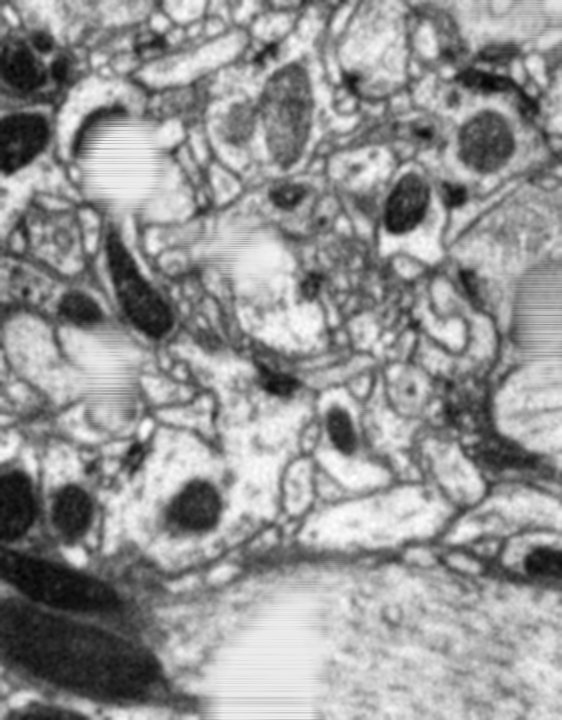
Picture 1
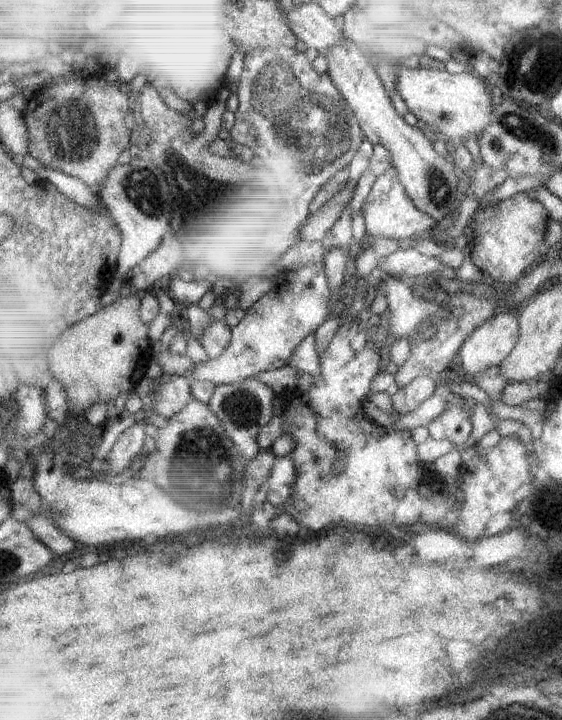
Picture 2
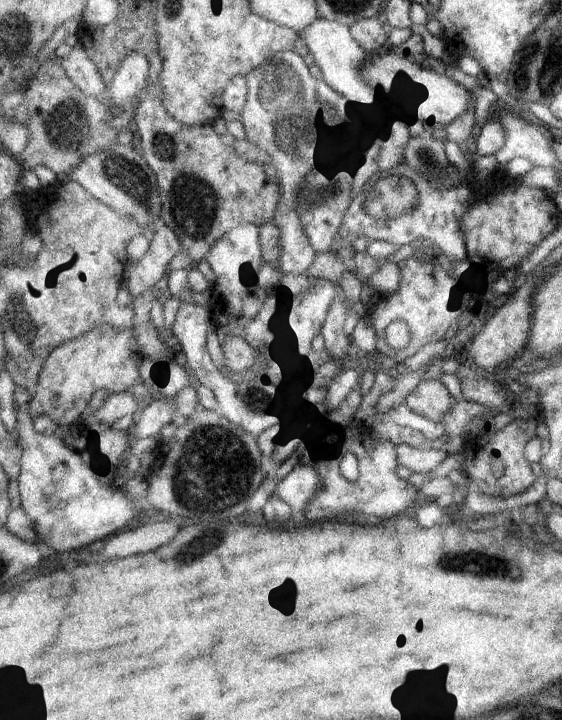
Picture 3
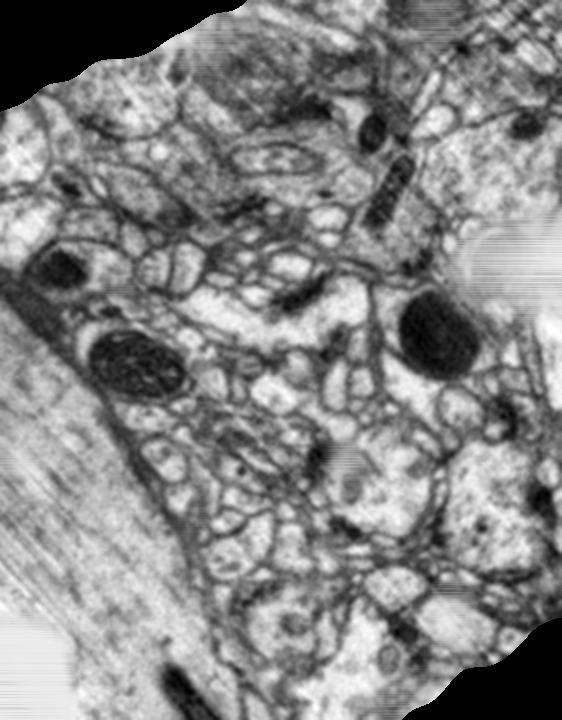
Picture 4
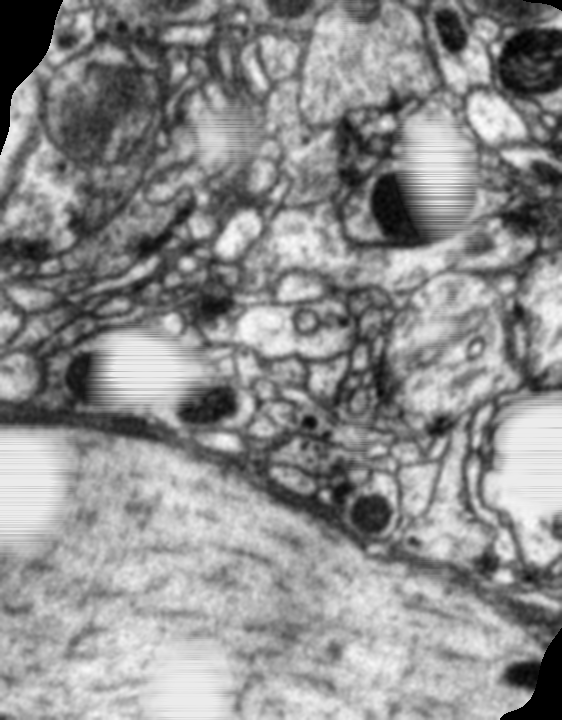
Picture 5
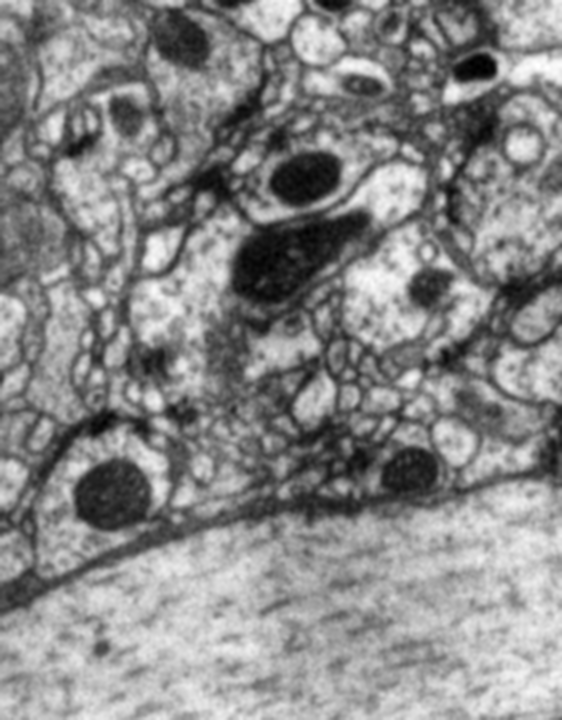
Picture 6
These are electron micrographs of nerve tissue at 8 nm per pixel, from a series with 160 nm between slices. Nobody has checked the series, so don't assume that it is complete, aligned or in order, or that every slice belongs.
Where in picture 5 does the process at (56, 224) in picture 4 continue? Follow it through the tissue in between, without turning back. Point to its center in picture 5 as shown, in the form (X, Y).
(16, 378)

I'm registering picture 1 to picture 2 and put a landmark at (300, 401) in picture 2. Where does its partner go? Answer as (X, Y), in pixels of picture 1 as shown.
(261, 401)

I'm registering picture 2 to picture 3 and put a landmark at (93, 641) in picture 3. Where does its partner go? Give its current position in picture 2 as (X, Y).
(93, 641)

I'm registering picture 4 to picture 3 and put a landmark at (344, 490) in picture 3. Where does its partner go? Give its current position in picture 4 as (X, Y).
(173, 483)

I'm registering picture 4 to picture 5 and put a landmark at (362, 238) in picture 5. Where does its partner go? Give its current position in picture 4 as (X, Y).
(384, 317)

